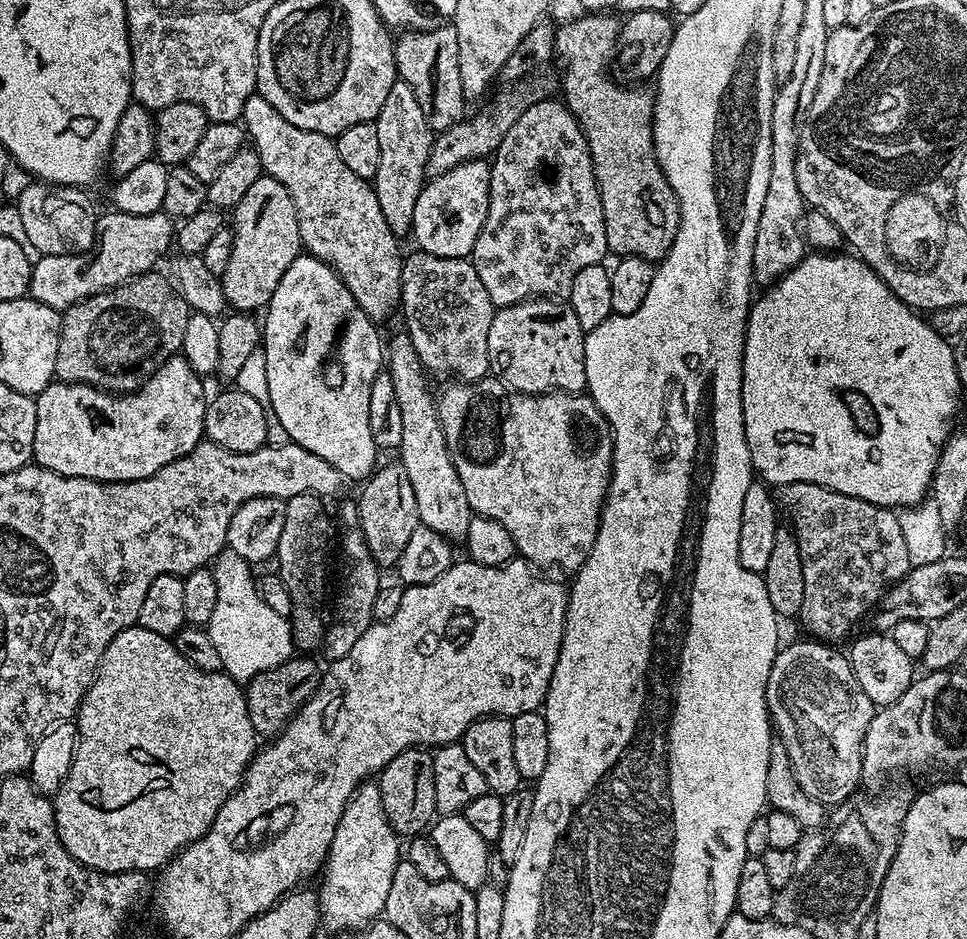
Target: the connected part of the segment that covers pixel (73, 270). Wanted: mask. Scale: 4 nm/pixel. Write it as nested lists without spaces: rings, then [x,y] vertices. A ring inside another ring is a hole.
[[[111,210],[96,222],[98,250],[91,253],[92,264],[71,252],[61,256],[43,256],[32,266],[28,287],[31,299],[46,306],[63,310],[88,296],[96,296],[108,288],[117,288],[135,276],[142,276],[157,267],[152,252],[164,252],[173,243],[174,224],[163,211],[152,214],[126,214]],[[100,250],[100,252],[98,252]]]

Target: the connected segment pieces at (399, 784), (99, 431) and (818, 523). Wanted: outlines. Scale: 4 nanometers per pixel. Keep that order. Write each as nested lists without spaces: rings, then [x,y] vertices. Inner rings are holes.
[[[423,747],[407,748],[402,750],[402,754],[398,754],[398,758],[394,758],[378,774],[382,810],[386,810],[386,818],[390,826],[401,838],[411,838],[427,833],[430,825],[437,819],[432,758],[433,753]]]
[[[180,354],[170,357],[137,392],[113,394],[89,384],[48,384],[35,397],[36,421],[32,460],[54,474],[91,480],[141,480],[162,466],[190,454],[205,439],[204,415],[208,400],[204,396],[202,376]]]
[[[810,482],[785,484],[779,492],[779,507],[783,515],[788,515],[787,523],[802,554],[806,594],[802,597],[799,623],[804,623],[817,641],[847,641],[857,631],[856,623],[864,615],[865,619],[889,588],[914,567],[910,554],[906,554],[899,515],[891,508]]]

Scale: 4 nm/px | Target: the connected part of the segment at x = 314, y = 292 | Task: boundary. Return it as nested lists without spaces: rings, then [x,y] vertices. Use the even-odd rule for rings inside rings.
[[[301,254],[296,257],[294,262],[290,262],[286,274],[282,274],[282,282],[278,282],[278,290],[274,290],[262,316],[262,351],[266,358],[266,383],[270,385],[268,404],[275,423],[282,430],[286,430],[291,443],[310,450],[310,454],[318,454],[318,458],[322,458],[322,462],[330,462],[330,466],[334,466],[334,470],[338,470],[340,475],[349,481],[363,482],[378,467],[378,459],[376,460],[378,449],[374,442],[374,434],[370,434],[370,386],[374,386],[374,378],[378,378],[386,360],[386,348],[382,343],[382,336],[380,340],[380,331],[381,329],[373,324],[371,318],[361,310],[358,302],[354,302],[354,294],[350,294],[350,290],[346,290],[339,274],[326,262],[307,254]]]

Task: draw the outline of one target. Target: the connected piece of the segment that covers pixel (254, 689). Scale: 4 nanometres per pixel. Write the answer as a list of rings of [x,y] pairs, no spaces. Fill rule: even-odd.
[[[293,655],[291,660],[282,662],[247,681],[244,688],[246,710],[250,710],[250,722],[261,737],[275,738],[279,736],[280,731],[288,725],[288,721],[296,715],[298,709],[318,690],[322,668],[308,656],[311,655]]]

